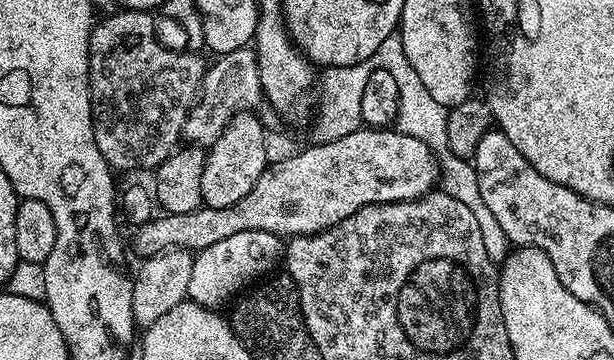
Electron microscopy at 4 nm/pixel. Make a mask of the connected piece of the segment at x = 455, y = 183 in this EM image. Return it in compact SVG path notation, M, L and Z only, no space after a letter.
M396 32L393 35L385 38L384 42L381 42L380 46L377 46L377 50L374 51L374 54L365 60L366 64L371 64L371 69L375 70L381 68L383 70L388 70L389 74L393 75L393 78L396 79L397 83L397 118L394 122L394 128L397 132L408 134L411 138L418 138L421 141L425 142L436 155L439 155L440 161L440 183L441 190L445 193L449 193L451 196L457 198L458 201L465 204L469 207L469 210L473 213L473 218L477 221L477 226L480 227L481 238L484 241L485 251L488 252L488 257L490 261L495 262L496 264L501 264L511 252L511 243L508 236L505 234L505 230L498 225L497 218L494 217L493 213L490 212L489 206L482 201L481 190L477 184L476 170L474 165L464 157L455 156L451 153L448 153L448 109L444 107L443 104L436 101L434 97L430 96L429 90L422 85L421 78L417 75L417 70L413 69L413 66L410 65L409 60L405 56L405 50L401 44L400 36Z

